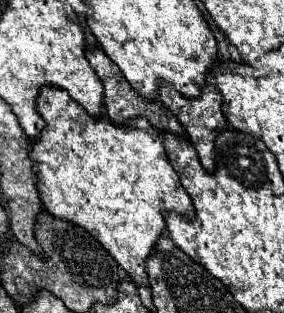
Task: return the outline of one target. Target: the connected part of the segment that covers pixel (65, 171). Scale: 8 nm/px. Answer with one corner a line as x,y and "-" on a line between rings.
45,86
41,90
37,98
37,110
47,122
47,126
41,132
41,138
33,142
29,156
39,176
39,194
41,194
43,206
55,218
61,218
65,222
85,228
131,276
137,288
149,292
151,284
149,284
145,266
157,240
165,234
163,214
175,212
191,220
195,218
193,202
185,194
185,188
181,186
173,166
169,164
161,134
145,118
139,118
139,122
131,122
127,130
119,130
105,116
95,120
65,90
59,90
53,86

